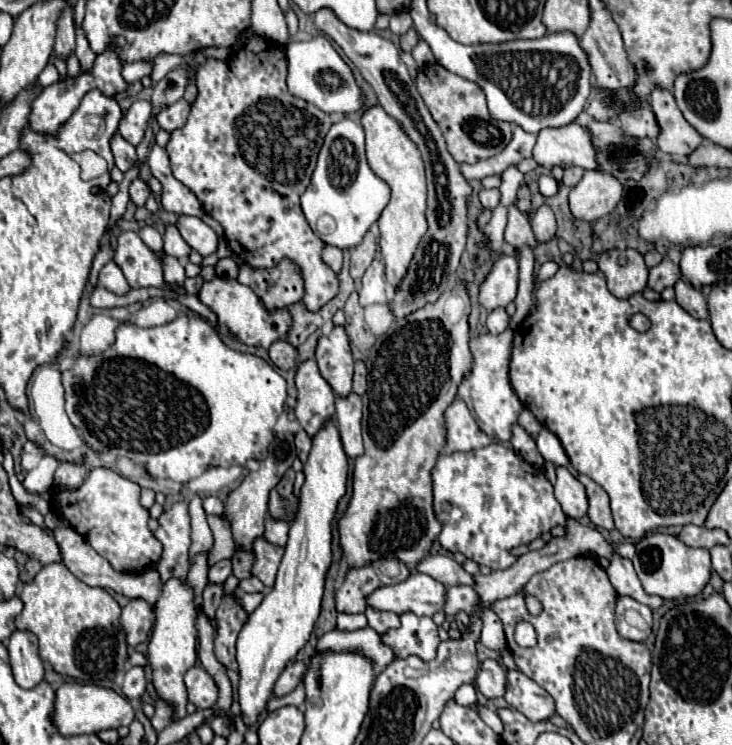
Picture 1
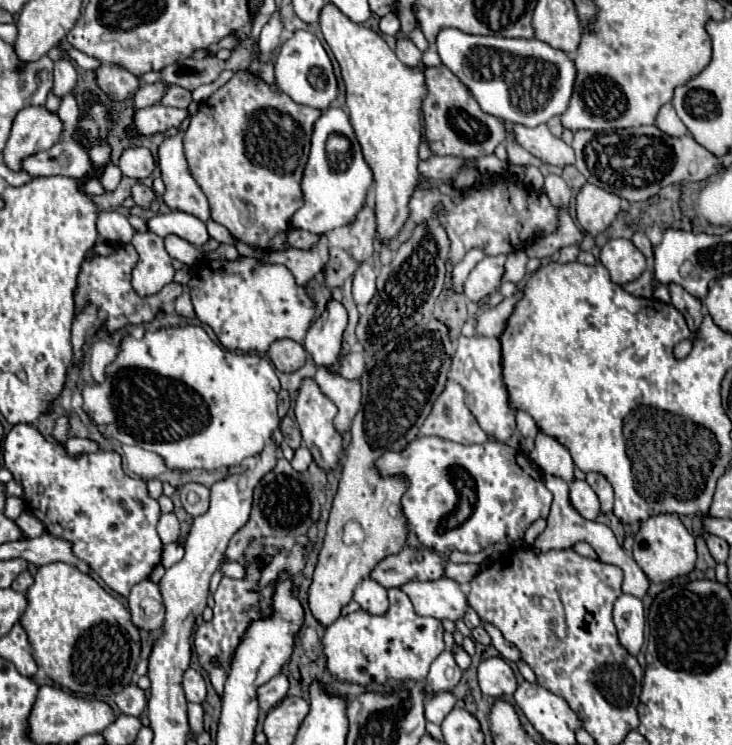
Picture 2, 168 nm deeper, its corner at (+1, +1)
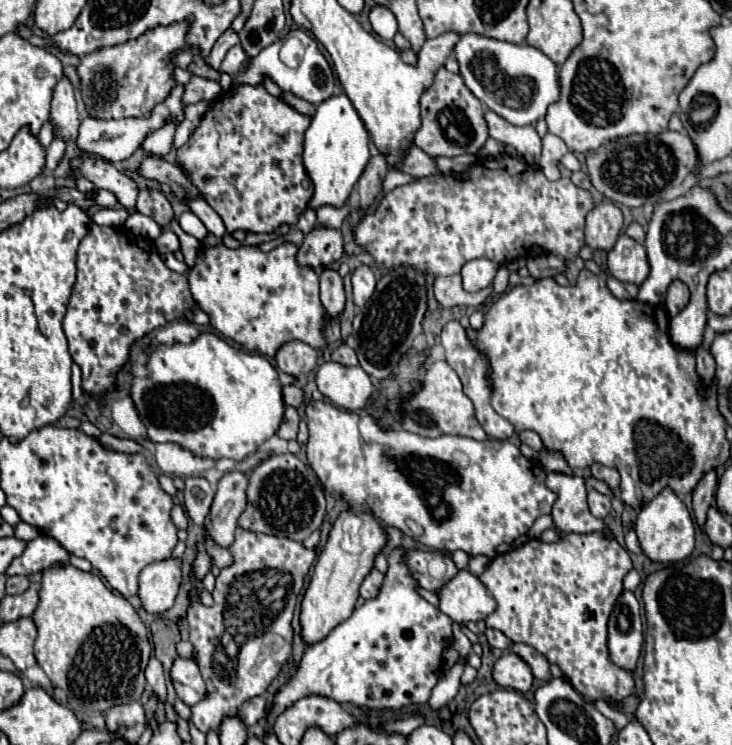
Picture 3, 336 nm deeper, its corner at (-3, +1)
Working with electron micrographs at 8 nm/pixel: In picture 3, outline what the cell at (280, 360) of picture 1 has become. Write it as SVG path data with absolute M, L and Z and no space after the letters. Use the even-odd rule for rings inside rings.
M288 341L276 353L278 367L294 377L298 377L300 373L310 373L316 367L316 361L316 351L302 341Z

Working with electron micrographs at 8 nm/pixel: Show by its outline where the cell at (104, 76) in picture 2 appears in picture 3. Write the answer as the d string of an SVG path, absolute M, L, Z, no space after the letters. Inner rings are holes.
M186 23L158 27L146 37L114 45L110 49L98 49L88 53L78 67L82 81L82 101L92 117L122 119L122 117L146 117L158 101L164 101L174 87L172 59L174 51L184 45Z

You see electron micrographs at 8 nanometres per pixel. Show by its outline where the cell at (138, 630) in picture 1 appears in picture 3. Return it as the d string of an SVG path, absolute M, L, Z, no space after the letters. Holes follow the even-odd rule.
M166 559L142 569L138 579L138 597L152 615L164 615L176 601L182 583L180 561Z

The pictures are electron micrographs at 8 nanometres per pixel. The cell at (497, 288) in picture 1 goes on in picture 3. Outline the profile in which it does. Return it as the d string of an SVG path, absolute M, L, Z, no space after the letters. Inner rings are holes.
M490 259L468 261L460 271L464 289L466 291L480 291L480 289L488 287L494 281L494 275L498 273L498 269L500 269L500 265Z

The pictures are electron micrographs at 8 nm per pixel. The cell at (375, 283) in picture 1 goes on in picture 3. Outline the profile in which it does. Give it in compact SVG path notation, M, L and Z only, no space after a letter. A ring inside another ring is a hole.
M360 265L352 273L352 287L354 287L354 303L362 307L374 293L376 275L368 265Z

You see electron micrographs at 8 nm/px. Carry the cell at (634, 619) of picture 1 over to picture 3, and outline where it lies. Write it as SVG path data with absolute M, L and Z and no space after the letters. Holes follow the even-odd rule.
M624 591L618 597L608 621L610 659L624 669L634 669L642 651L642 643L644 635L640 603L632 591Z

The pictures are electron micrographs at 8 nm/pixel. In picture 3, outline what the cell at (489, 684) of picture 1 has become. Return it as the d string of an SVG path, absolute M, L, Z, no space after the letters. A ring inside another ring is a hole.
M514 653L502 655L494 663L492 677L500 687L522 691L522 693L526 693L532 687L532 679L534 679L530 673L530 667Z

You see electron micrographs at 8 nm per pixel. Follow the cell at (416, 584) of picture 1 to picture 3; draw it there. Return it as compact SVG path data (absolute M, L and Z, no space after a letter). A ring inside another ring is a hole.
M466 569L458 571L458 575L436 591L436 595L440 599L438 609L454 623L486 619L486 615L490 615L496 607L480 579Z

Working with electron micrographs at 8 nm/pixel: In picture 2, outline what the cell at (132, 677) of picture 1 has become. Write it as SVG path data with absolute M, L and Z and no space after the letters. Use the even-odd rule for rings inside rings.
M130 683L128 687L124 687L124 691L114 697L114 701L124 715L140 717L146 709L146 695L142 689L138 689L136 683Z

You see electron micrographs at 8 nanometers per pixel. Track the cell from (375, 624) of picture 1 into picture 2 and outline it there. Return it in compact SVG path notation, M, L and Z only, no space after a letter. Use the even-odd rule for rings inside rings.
M366 577L358 589L354 591L354 601L368 613L372 615L384 615L388 609L388 597L386 597L386 589L382 585L378 585L378 581Z

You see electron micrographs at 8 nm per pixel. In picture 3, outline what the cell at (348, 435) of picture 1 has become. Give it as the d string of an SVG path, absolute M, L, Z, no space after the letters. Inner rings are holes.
M334 361L318 367L316 385L330 403L352 413L364 409L364 403L372 393L372 381L362 367L344 367Z

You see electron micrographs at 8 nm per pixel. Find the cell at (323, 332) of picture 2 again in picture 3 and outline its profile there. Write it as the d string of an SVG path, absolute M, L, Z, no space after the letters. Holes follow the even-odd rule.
M324 269L320 275L320 299L326 309L326 319L342 317L342 311L344 311L342 277L332 269Z

